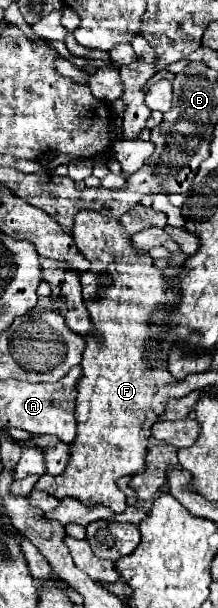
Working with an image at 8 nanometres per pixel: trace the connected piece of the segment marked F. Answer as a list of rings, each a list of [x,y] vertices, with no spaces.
[[[82,210],[76,216],[74,224],[74,242],[84,258],[90,260],[92,272],[96,274],[96,282],[102,286],[102,298],[84,296],[88,312],[92,316],[92,324],[100,330],[102,340],[96,338],[86,340],[86,350],[82,358],[82,378],[78,380],[78,398],[76,398],[76,438],[70,446],[70,462],[66,464],[66,470],[58,476],[40,476],[34,488],[48,492],[50,496],[62,500],[62,498],[78,498],[86,506],[106,506],[116,514],[122,514],[126,510],[126,496],[118,490],[116,480],[120,476],[138,474],[144,470],[144,458],[148,450],[150,434],[148,430],[156,422],[156,416],[164,412],[164,404],[170,400],[182,398],[186,392],[198,390],[198,388],[184,388],[190,386],[188,380],[182,384],[172,378],[172,374],[166,370],[166,362],[152,360],[150,354],[158,354],[156,346],[148,342],[150,326],[144,324],[144,306],[166,306],[166,280],[162,272],[154,266],[154,260],[146,252],[136,252],[130,236],[126,234],[120,220],[106,218],[98,212]]]

